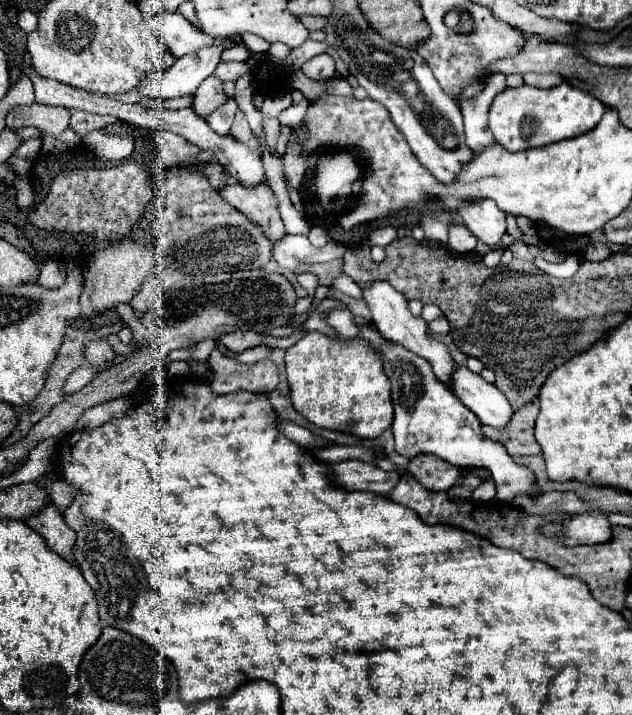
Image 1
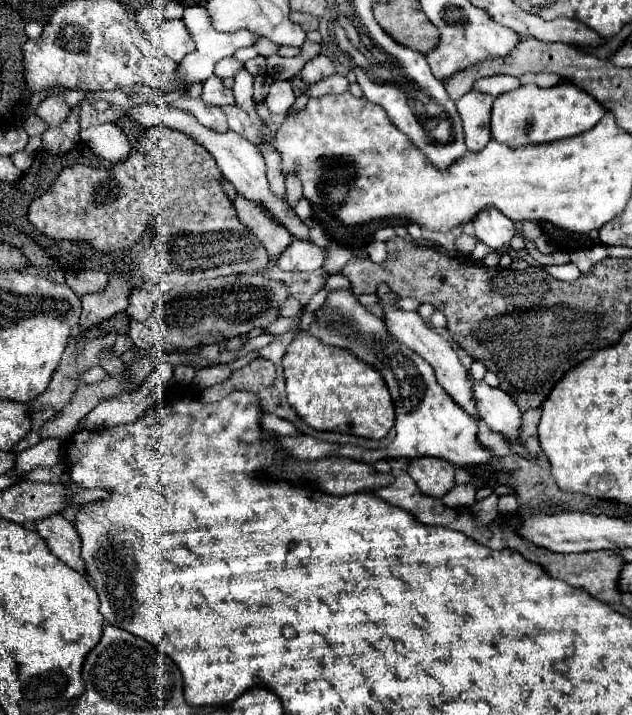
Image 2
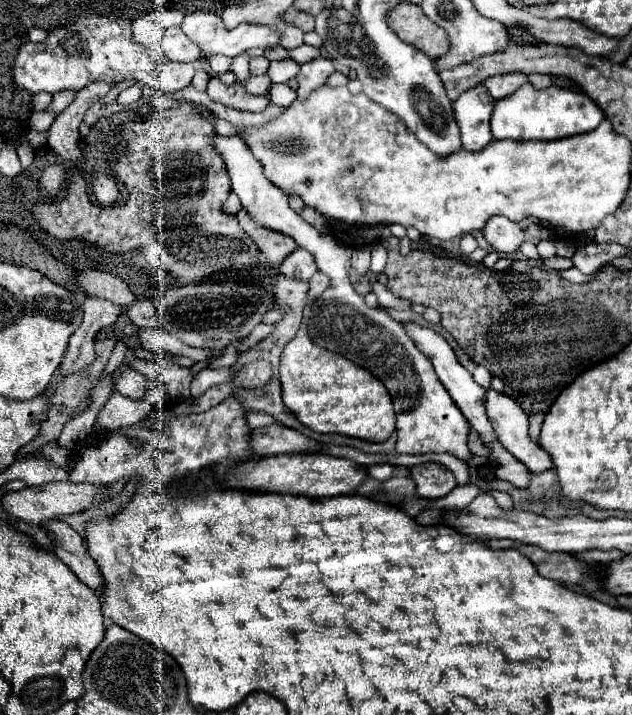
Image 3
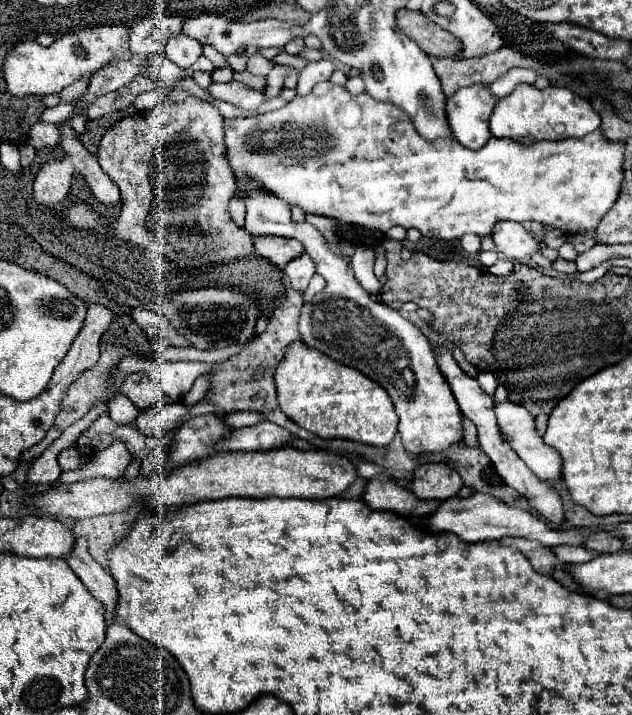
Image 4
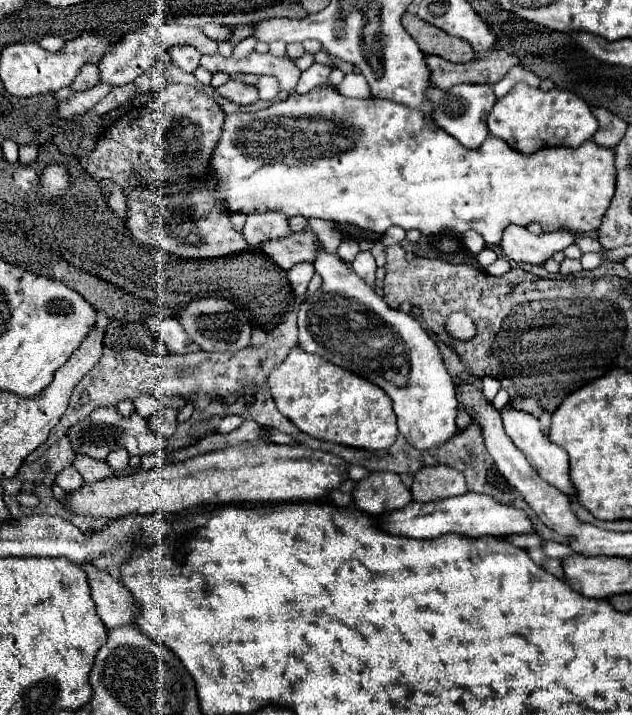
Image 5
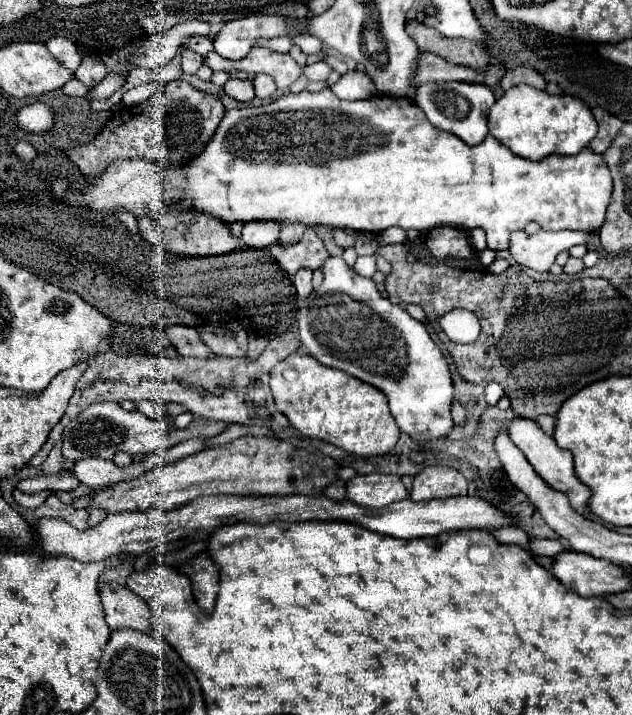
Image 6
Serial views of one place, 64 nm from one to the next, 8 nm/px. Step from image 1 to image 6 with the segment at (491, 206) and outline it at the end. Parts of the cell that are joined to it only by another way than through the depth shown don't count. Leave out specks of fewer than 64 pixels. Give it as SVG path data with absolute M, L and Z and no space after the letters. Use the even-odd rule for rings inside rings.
M540 230L534 236L528 236L526 232L514 232L510 238L510 254L520 266L536 272L548 272L556 262L558 252L570 250L576 244L588 244L588 240L590 232L586 230Z

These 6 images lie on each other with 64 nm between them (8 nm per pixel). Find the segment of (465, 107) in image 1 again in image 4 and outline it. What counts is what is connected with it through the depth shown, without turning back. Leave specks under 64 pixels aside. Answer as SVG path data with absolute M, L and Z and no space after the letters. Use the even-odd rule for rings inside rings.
M484 84L460 88L456 94L452 94L452 98L446 98L446 118L454 138L462 146L480 150L488 142L492 136L488 118L494 104L496 98Z

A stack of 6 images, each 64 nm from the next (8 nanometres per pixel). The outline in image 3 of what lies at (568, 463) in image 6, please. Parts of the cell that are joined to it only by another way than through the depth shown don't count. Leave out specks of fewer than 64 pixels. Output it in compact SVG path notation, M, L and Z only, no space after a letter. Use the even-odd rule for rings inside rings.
M494 390L486 392L486 410L490 422L500 438L500 442L522 462L530 472L552 470L550 454L530 438L528 434L528 414L510 396L498 394Z

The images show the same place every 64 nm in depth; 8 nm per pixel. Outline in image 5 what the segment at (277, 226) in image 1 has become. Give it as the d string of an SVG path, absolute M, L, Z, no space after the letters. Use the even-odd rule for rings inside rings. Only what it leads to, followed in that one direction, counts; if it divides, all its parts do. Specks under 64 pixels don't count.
M304 232L298 238L278 238L268 240L260 246L260 250L270 256L282 270L290 270L294 264L316 260L316 250L320 242L314 232Z

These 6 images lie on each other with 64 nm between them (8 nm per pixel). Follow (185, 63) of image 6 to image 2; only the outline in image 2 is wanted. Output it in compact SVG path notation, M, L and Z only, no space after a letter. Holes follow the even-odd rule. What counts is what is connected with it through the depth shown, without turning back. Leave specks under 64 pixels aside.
M170 20L160 28L160 48L166 56L180 62L186 54L194 50L194 42L184 28L182 20Z

